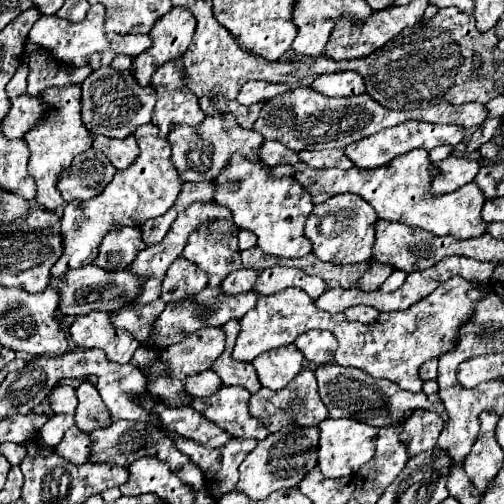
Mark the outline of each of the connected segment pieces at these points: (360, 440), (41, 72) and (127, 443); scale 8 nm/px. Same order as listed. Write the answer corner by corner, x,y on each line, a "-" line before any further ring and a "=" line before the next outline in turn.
324,419
318,425
320,429
320,443
318,443
318,467
324,477
338,479
346,475
354,475
360,465
372,459
374,445
376,445
376,433
378,429
372,429
370,425
364,425
360,421
348,421
348,419
=
48,53
32,55
28,69
28,95
32,97
40,97
50,87
82,85
82,81
92,73
92,67
76,67
68,75
=
114,421
108,429
96,429
90,433
92,437
92,461
94,463
114,463
114,465
122,465
128,467
128,463
140,459
140,457
156,457
160,461
164,461
186,485
190,485
194,491
200,491
200,487
204,487
204,475
200,471
198,465
194,465
190,461
190,457
184,457
184,453
180,453
174,443
156,427
138,423
138,421

